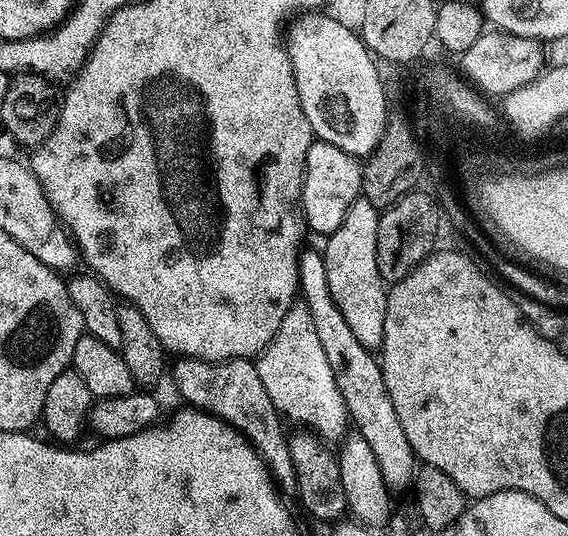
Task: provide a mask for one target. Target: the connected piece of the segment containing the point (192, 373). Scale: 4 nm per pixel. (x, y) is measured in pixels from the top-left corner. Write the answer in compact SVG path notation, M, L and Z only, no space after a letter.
M178 358L173 363L174 382L182 393L183 403L204 410L236 428L252 443L269 467L271 475L283 487L295 485L294 465L288 430L282 427L283 415L272 404L268 388L260 380L257 365L249 358L233 358L227 362L203 362L200 358Z

